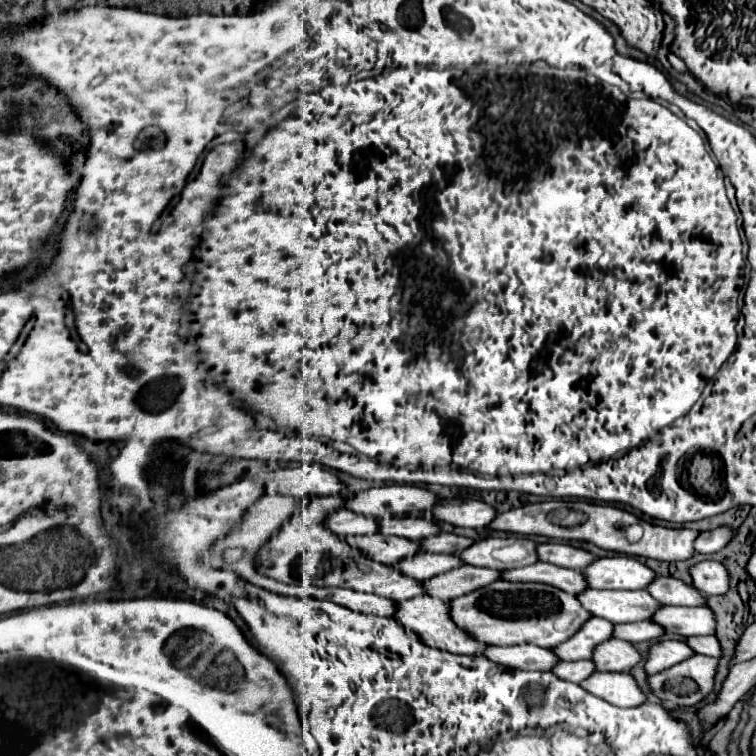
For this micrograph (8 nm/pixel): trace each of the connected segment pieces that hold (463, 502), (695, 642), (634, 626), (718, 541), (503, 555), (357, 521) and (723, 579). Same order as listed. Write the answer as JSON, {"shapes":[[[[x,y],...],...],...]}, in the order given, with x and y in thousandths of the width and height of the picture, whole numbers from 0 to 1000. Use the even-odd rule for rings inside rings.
{"shapes":[[[[586,659],[573,672],[575,688],[594,690],[612,698],[644,698],[657,683],[657,675],[639,664],[623,659]]],[[[917,841],[917,844],[909,844],[909,852],[922,865],[933,865],[933,868],[954,868],[956,865],[951,844],[946,844],[946,841]]],[[[853,820],[853,823],[816,825],[811,841],[832,849],[853,849],[853,847],[872,847],[877,839],[880,831],[874,831],[874,825],[864,825],[861,820]]],[[[954,696],[954,698],[946,698],[946,701],[938,701],[938,704],[927,704],[927,709],[922,712],[919,717],[919,725],[922,730],[927,733],[943,733],[943,730],[951,730],[956,728],[956,722],[972,709],[972,701],[967,696]]],[[[649,709],[628,717],[612,730],[604,730],[610,741],[623,749],[634,746],[663,746],[642,751],[689,751],[713,743],[710,741],[710,717],[697,709]],[[668,746],[668,749],[665,749]]],[[[448,675],[440,683],[435,683],[433,696],[440,704],[448,704],[454,709],[472,709],[472,706],[499,706],[501,704],[501,688],[493,683],[472,683],[472,677]]],[[[925,743],[914,751],[914,762],[917,762],[917,772],[938,788],[964,783],[967,762],[954,743]]]]}

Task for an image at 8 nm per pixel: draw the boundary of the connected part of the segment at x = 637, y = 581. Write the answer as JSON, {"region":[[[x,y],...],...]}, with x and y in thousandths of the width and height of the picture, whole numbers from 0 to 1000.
{"region":[[[837,735],[792,738],[771,754],[779,778],[790,780],[851,780],[869,765],[869,757]]]}

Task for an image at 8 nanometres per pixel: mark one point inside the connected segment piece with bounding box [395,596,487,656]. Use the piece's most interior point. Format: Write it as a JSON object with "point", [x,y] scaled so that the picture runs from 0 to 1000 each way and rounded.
{"point":[569,817]}

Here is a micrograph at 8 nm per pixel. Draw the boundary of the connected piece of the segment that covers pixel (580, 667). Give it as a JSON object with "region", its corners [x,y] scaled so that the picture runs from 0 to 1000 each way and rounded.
{"region":[[[763,873],[763,876],[742,876],[737,878],[737,884],[731,884],[731,892],[737,892],[745,899],[753,902],[769,902],[776,899],[784,889],[787,889],[787,878],[782,873]]]}

